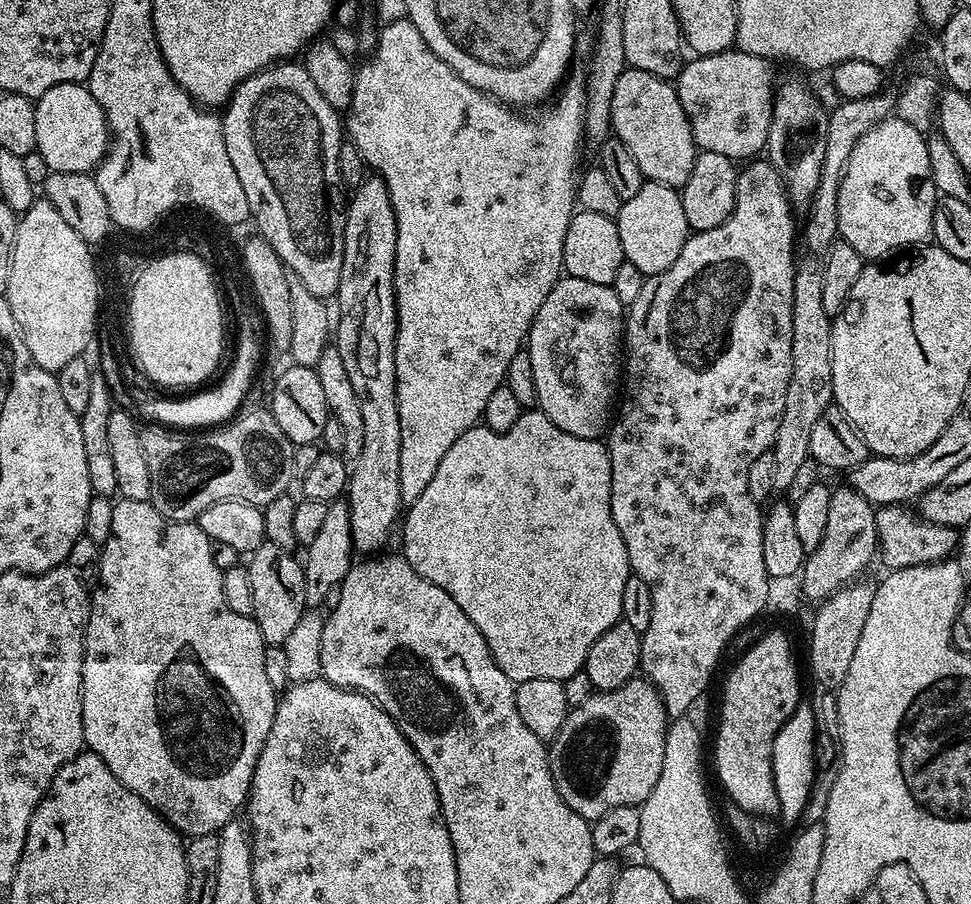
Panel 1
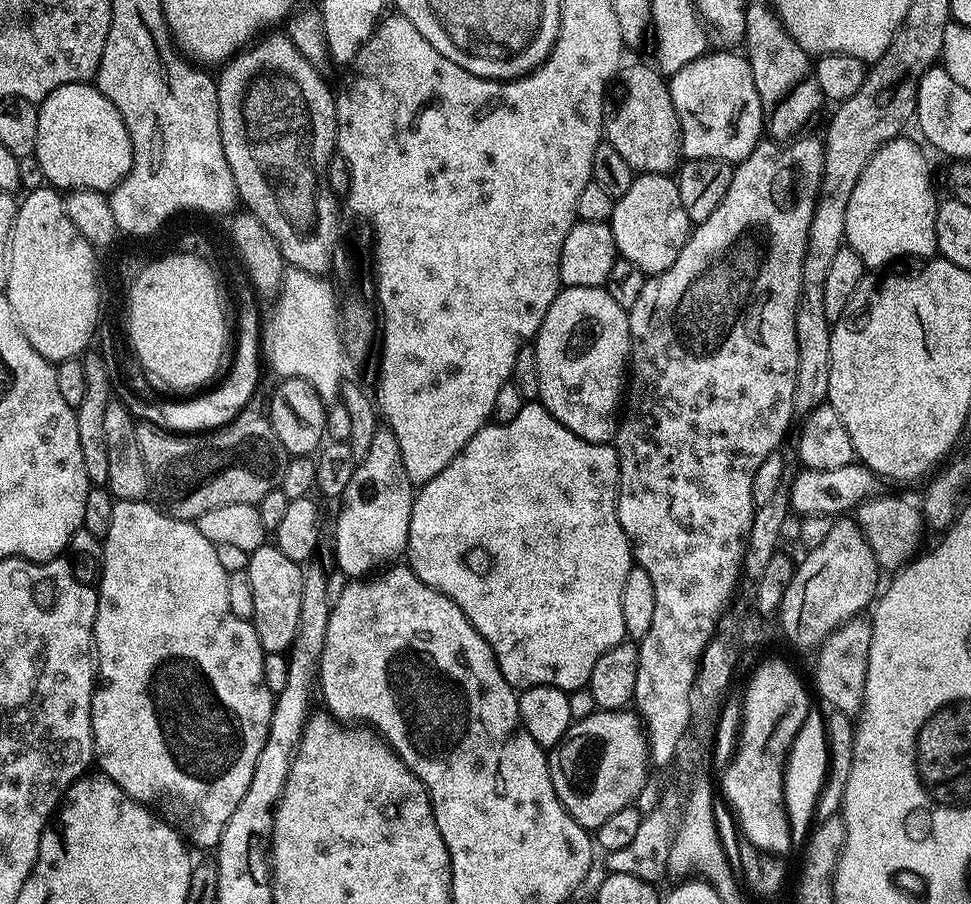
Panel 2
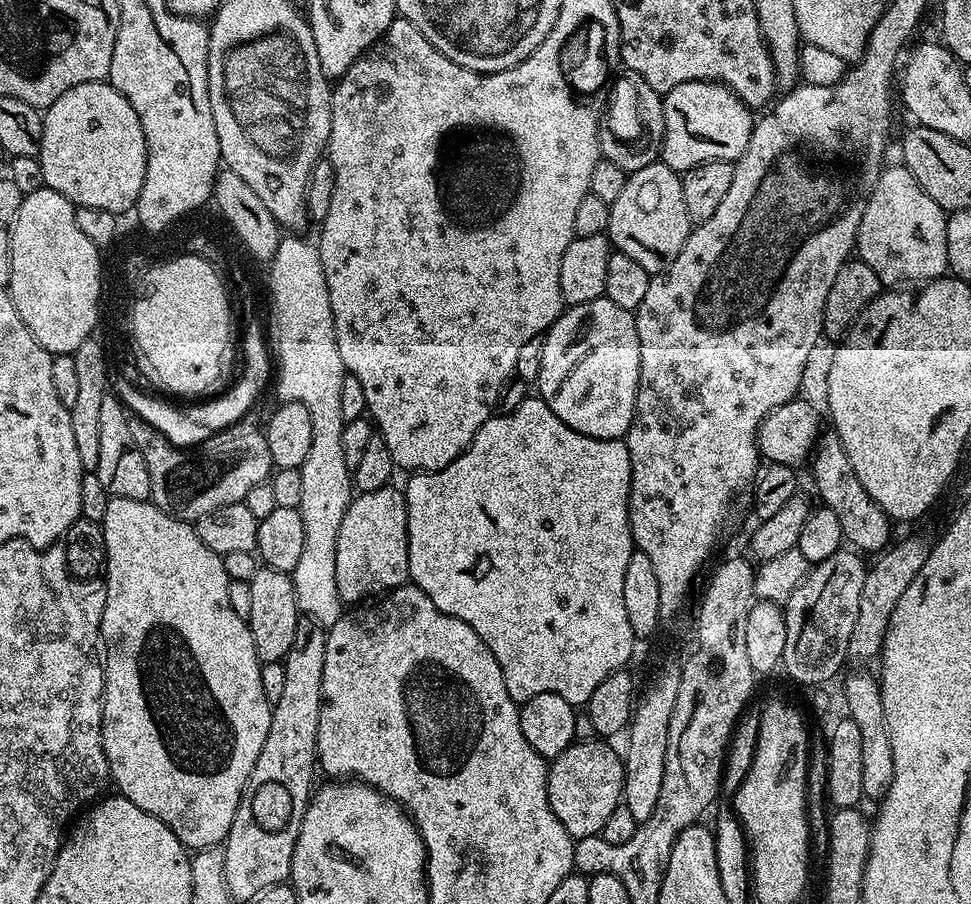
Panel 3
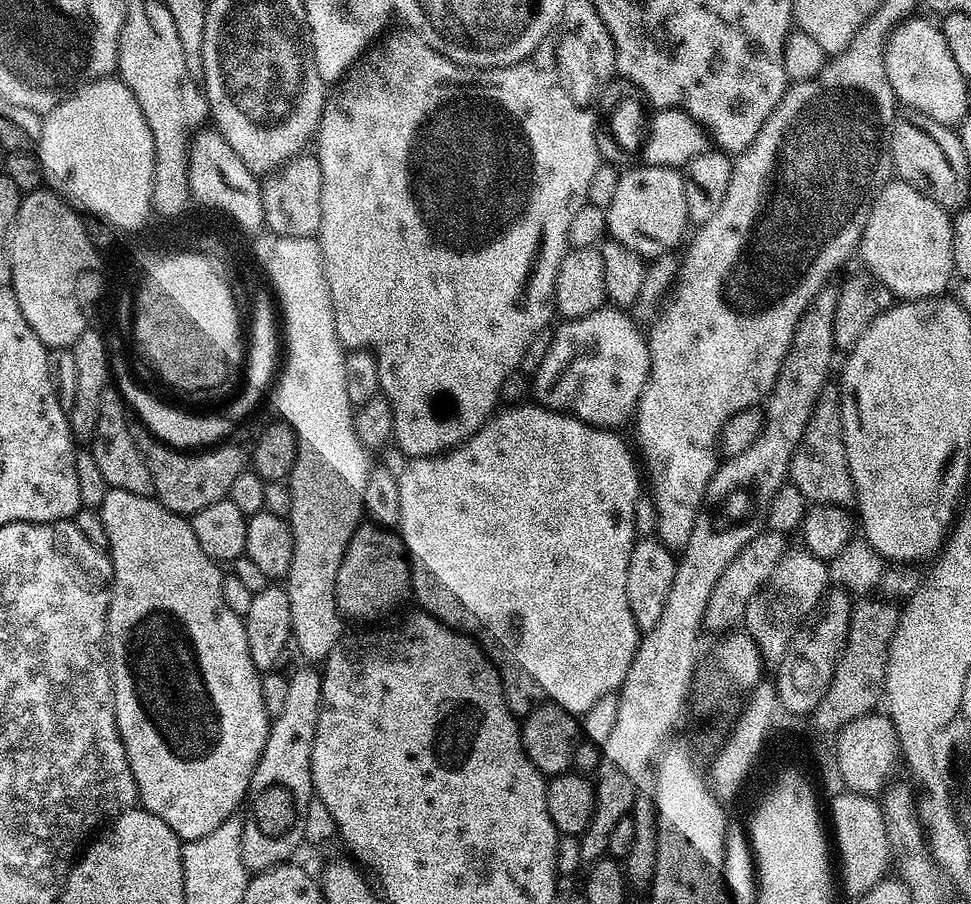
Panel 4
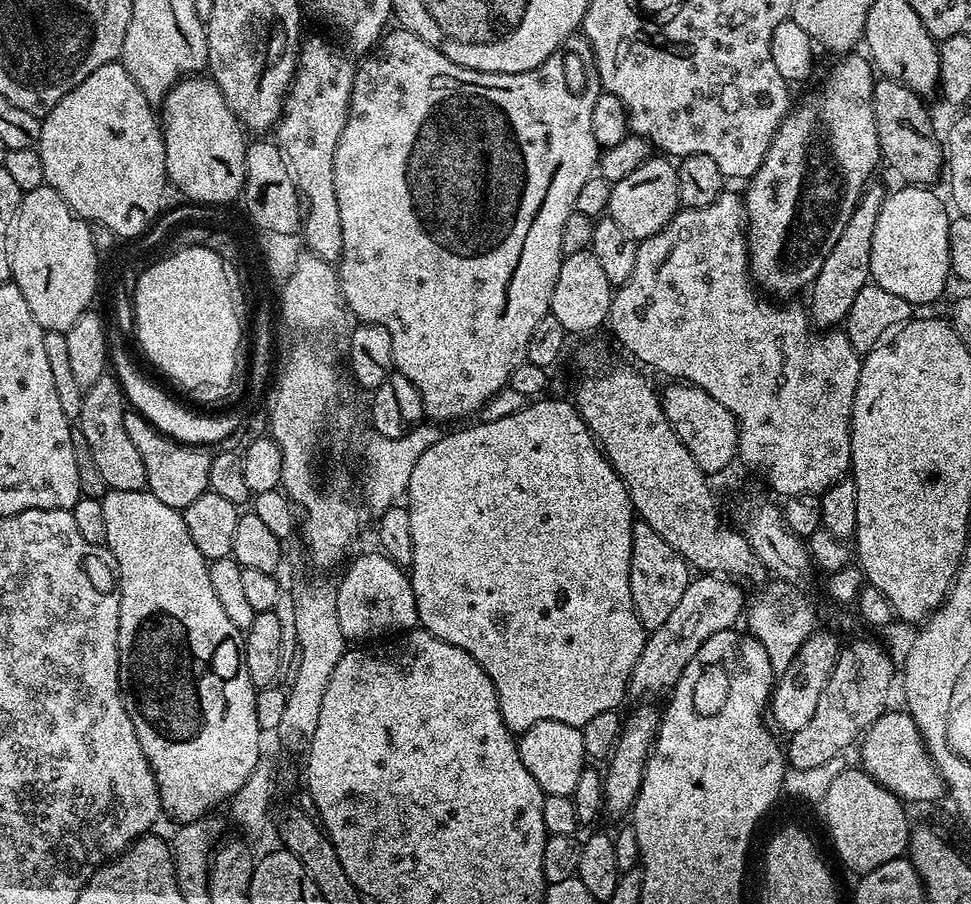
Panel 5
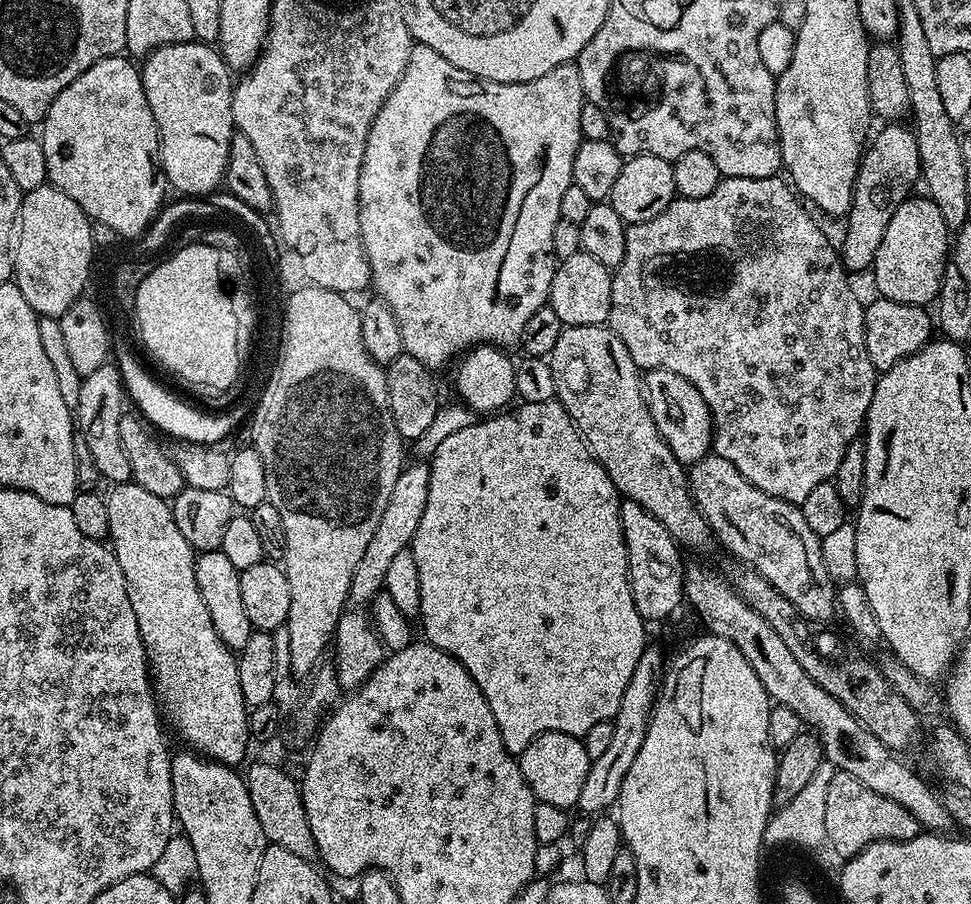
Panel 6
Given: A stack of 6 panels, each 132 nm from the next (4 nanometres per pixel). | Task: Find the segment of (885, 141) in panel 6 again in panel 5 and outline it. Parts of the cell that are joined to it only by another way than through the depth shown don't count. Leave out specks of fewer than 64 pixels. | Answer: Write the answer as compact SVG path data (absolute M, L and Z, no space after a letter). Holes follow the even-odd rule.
M869 183L865 188L854 214L850 216L850 222L846 222L834 250L830 250L826 262L822 262L822 270L818 270L818 278L810 286L812 301L806 304L806 308L817 329L832 330L843 325L858 290L862 290L862 286L872 280L870 250L874 246L874 226L878 223L878 210L882 210L886 195L886 188L876 183Z

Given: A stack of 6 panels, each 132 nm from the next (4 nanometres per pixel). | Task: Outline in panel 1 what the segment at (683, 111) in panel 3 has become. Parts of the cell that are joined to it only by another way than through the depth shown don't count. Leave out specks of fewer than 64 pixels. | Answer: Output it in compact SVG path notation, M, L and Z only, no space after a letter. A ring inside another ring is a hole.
M739 50L696 56L685 63L674 87L682 110L686 110L697 149L726 154L734 162L759 157L765 151L778 83L772 64L771 59Z

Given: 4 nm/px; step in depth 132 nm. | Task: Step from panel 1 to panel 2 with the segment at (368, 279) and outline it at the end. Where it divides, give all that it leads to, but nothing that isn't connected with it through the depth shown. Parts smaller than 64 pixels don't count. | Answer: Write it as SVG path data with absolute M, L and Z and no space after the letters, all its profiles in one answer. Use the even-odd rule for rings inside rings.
M381 430L376 433L374 442L370 442L370 451L366 458L358 461L354 478L350 478L350 486L346 486L339 501L340 513L336 516L336 564L348 578L367 577L399 561L396 559L399 556L401 559L407 553L413 499L414 485L406 474L406 466L402 466L402 450L398 450L398 442L392 432Z

